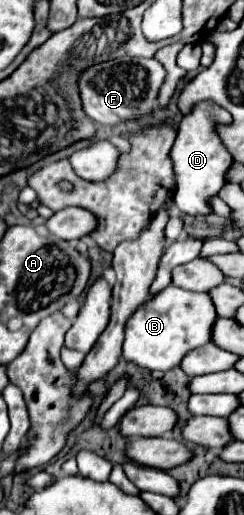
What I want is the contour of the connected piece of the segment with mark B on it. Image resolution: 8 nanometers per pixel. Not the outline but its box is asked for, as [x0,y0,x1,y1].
[122,285,216,369]

